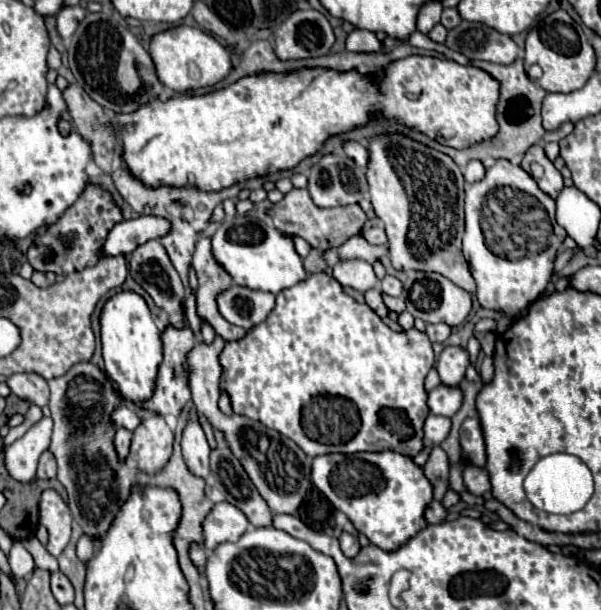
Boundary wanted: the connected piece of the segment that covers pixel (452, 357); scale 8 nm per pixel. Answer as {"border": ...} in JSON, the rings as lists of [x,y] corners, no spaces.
{"border":[[[446,346],[440,354],[436,370],[446,386],[458,386],[470,364],[468,350],[462,346]]]}

